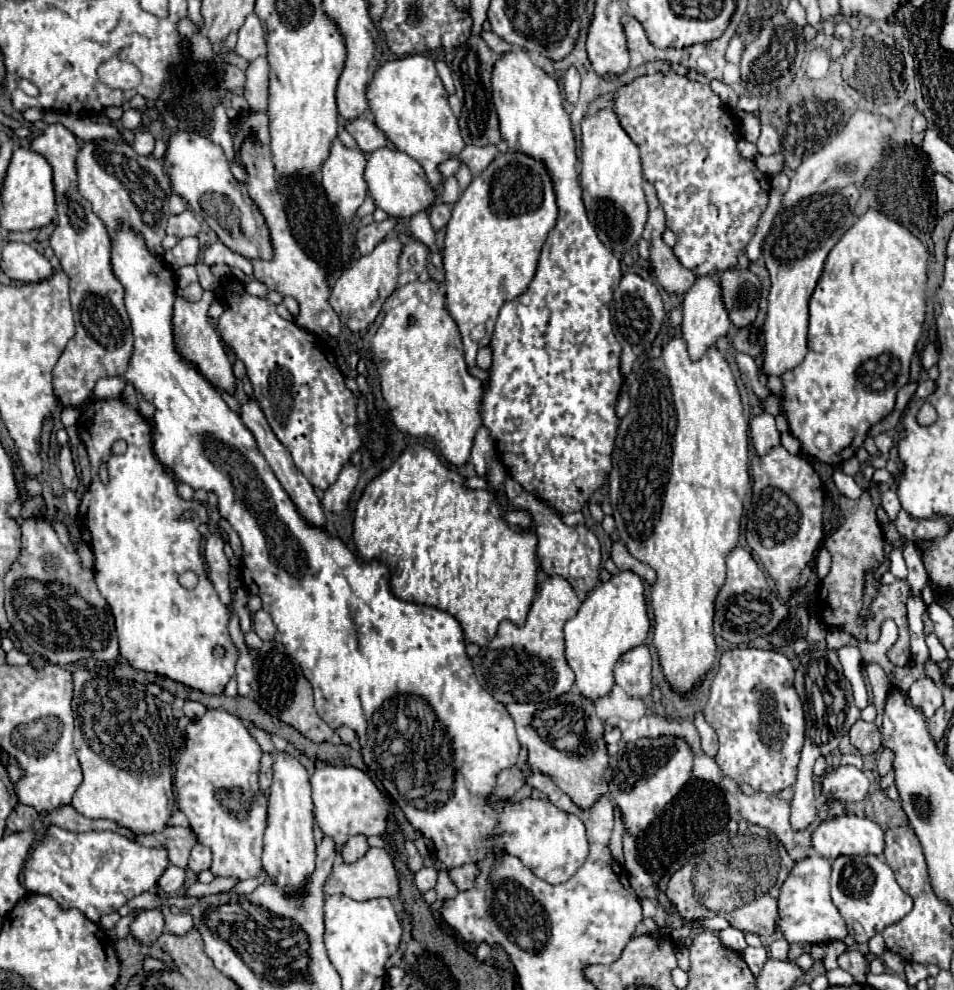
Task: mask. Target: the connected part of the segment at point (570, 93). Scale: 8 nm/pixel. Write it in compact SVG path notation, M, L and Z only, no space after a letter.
M569 68L563 78L563 90L565 90L567 102L571 102L571 104L575 104L579 98L579 82L581 82L581 78L579 78L577 68Z

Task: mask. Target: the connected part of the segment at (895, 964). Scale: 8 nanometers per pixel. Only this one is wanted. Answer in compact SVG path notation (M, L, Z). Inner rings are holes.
M886 950L881 957L885 967L893 973L901 974L904 972L905 961L899 954Z

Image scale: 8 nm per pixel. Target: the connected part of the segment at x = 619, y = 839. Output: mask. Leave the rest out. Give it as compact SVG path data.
M615 808L615 816L617 816L617 822L615 822L615 828L613 828L613 836L611 836L611 854L617 862L623 864L623 822L621 822L621 812Z

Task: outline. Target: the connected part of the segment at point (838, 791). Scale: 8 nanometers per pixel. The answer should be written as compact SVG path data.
M839 766L835 772L823 776L821 790L831 800L859 802L869 792L869 780L855 766Z

